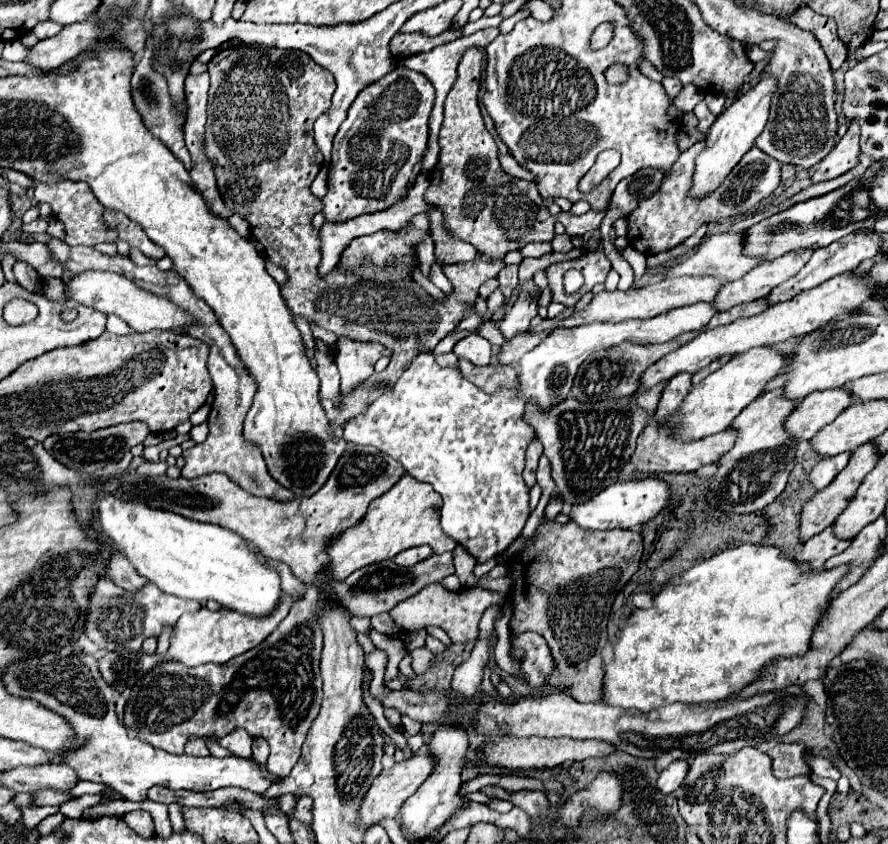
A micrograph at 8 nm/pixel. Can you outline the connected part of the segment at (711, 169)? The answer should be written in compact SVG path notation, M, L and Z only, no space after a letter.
M763 78L757 86L753 86L747 94L741 94L733 100L729 108L725 108L723 114L717 116L715 124L709 130L709 136L705 140L705 148L695 158L695 174L693 174L693 186L689 190L691 198L705 198L711 192L715 192L721 182L727 178L727 174L739 164L741 156L747 154L759 132L763 132L767 116L769 116L769 102L773 92L777 90L777 80Z

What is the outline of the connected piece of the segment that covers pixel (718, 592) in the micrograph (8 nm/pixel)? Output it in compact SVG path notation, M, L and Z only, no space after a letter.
M741 544L675 574L653 598L651 608L633 610L627 618L621 636L613 644L613 660L603 666L603 702L625 710L635 708L647 712L675 702L701 704L723 700L735 688L743 688L755 676L755 668L767 664L771 656L797 656L799 652L807 652L811 624L827 608L831 588L835 580L843 578L843 572L847 568L813 572L807 564L795 564L795 560L781 556L781 550L775 546Z

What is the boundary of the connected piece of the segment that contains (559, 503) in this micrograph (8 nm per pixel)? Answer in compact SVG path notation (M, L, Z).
M560 495L557 499L549 501L544 512L547 522L553 521L556 516L562 512L563 505L564 500Z

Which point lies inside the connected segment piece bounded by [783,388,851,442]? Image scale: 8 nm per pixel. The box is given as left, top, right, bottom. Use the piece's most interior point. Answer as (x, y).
(815, 411)

